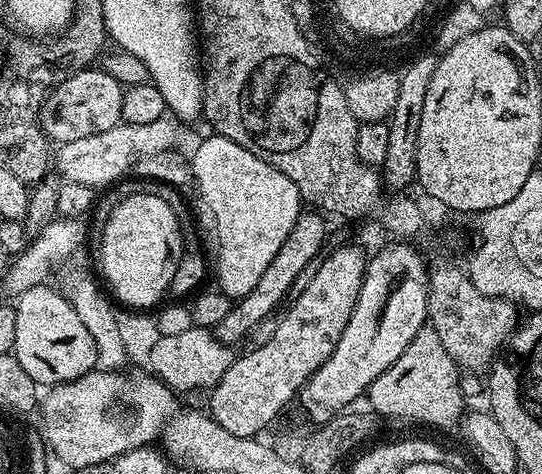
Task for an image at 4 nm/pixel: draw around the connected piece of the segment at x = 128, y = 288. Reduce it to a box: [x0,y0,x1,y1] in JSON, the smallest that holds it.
[100,194,184,312]

